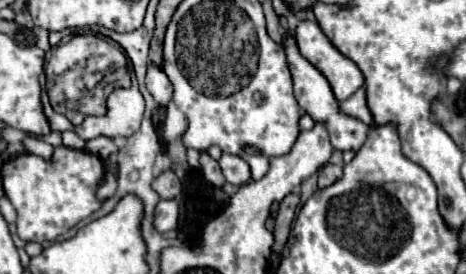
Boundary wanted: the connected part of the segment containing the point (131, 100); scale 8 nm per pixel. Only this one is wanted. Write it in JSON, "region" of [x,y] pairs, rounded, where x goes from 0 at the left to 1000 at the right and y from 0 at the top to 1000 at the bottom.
{"region":[[[281,255],[281,299],[283,318],[279,325],[249,325],[232,347],[232,412],[223,427],[185,427],[176,456],[155,456],[137,420],[120,412],[120,405],[107,405],[107,376],[103,376],[103,350],[97,325],[90,325],[86,339],[86,369],[90,369],[90,405],[103,434],[103,456],[112,478],[159,478],[167,485],[180,515],[193,515],[202,500],[215,500],[215,493],[232,493],[240,507],[270,507],[275,493],[292,485],[300,471],[300,442],[305,442],[305,420],[309,420],[309,354],[305,339],[296,332],[296,299],[285,255]]]}

